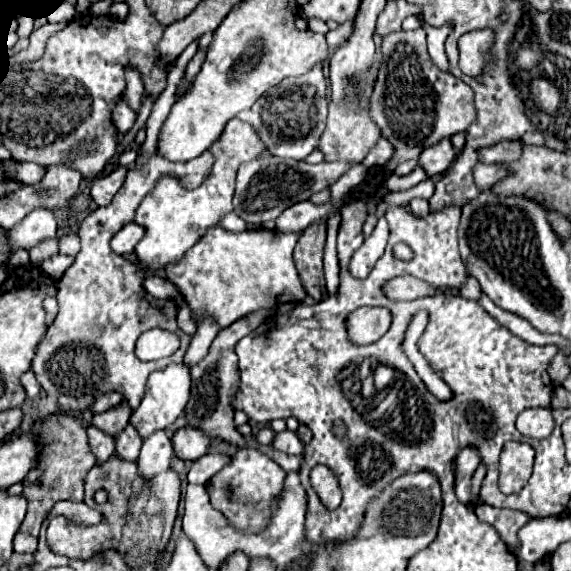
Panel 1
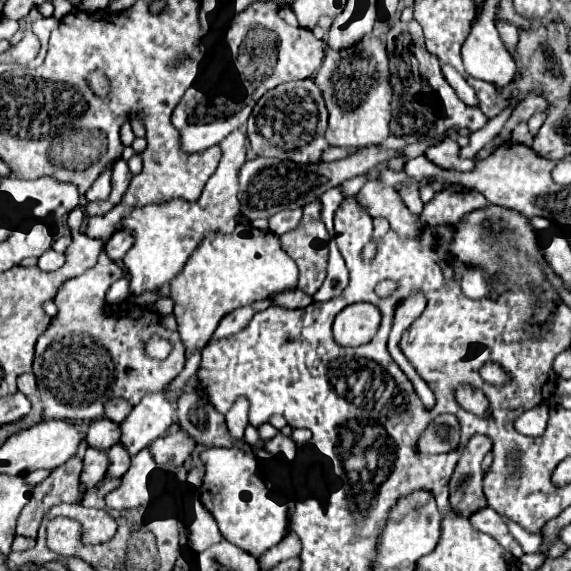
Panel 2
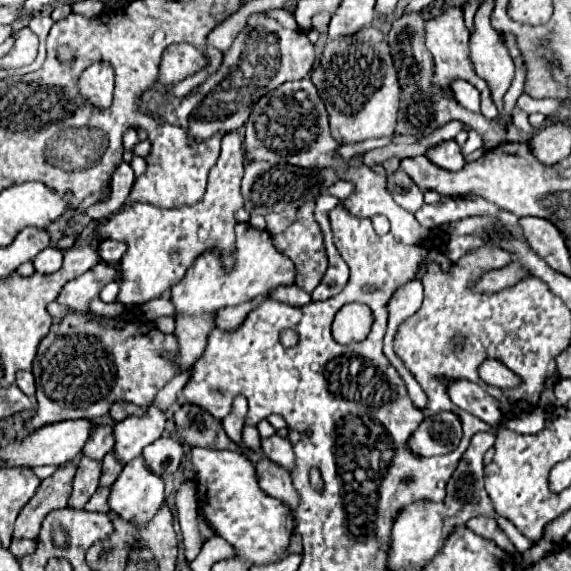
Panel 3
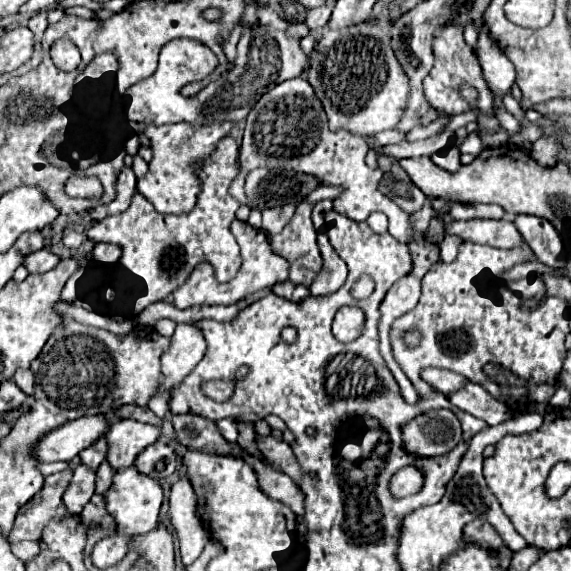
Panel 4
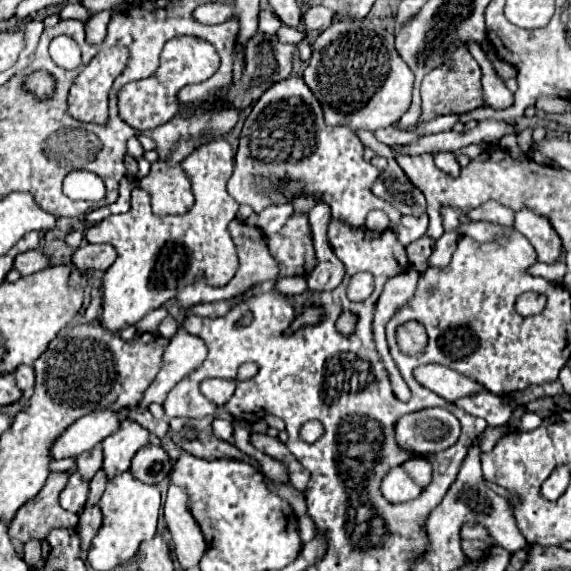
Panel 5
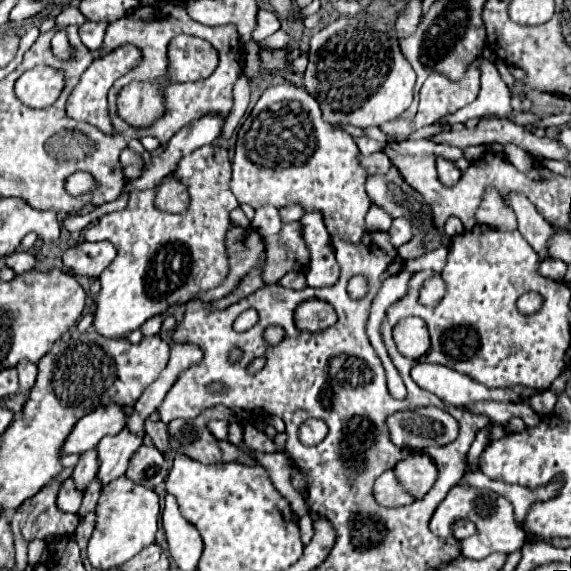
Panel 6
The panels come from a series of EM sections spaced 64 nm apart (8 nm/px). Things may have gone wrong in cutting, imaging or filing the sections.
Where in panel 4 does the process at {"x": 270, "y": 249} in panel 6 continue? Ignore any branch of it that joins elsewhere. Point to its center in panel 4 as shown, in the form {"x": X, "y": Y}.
{"x": 297, "y": 244}

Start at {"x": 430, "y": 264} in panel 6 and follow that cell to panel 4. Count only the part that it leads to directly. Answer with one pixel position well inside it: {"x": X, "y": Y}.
{"x": 449, "y": 246}

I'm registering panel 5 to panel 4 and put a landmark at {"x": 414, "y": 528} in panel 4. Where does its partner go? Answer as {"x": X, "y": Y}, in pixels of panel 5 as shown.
{"x": 414, "y": 528}

